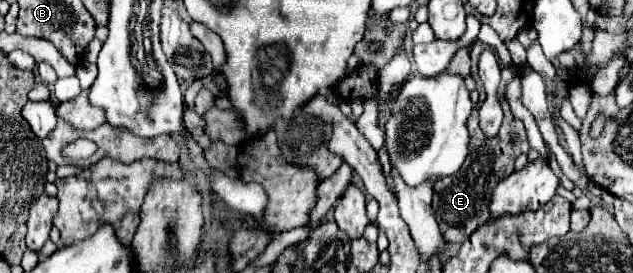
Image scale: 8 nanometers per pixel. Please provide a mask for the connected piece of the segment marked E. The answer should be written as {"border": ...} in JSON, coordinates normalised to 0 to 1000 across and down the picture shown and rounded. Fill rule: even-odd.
{"border":[[[752,150],[744,187],[744,278],[750,289],[754,304],[752,326],[757,333],[757,374],[746,403],[741,436],[738,436],[738,473],[741,473],[741,495],[744,495],[744,560],[738,568],[738,590],[735,590],[735,604],[731,604],[728,634],[722,634],[719,648],[694,648],[694,663],[684,670],[684,744],[681,744],[681,758],[684,758],[687,802],[694,810],[694,832],[700,839],[700,875],[706,883],[706,897],[700,897],[700,919],[703,919],[709,897],[716,897],[716,890],[731,890],[757,824],[769,817],[769,795],[776,788],[776,780],[773,780],[773,744],[776,744],[779,685],[785,678],[785,663],[791,663],[791,656],[798,656],[801,641],[810,634],[810,590],[814,590],[814,575],[817,575],[823,553],[829,553],[829,546],[836,538],[833,502],[829,502],[826,451],[807,421],[798,348],[801,304],[810,286],[814,253],[791,253],[791,308],[788,315],[785,363],[788,363],[788,377],[791,377],[791,392],[795,392],[798,436],[795,436],[788,487],[785,487],[782,502],[769,502],[769,495],[760,480],[760,465],[757,465],[755,407],[768,359],[768,337],[761,304],[757,297],[754,238],[757,205],[768,172],[768,165]]]}

